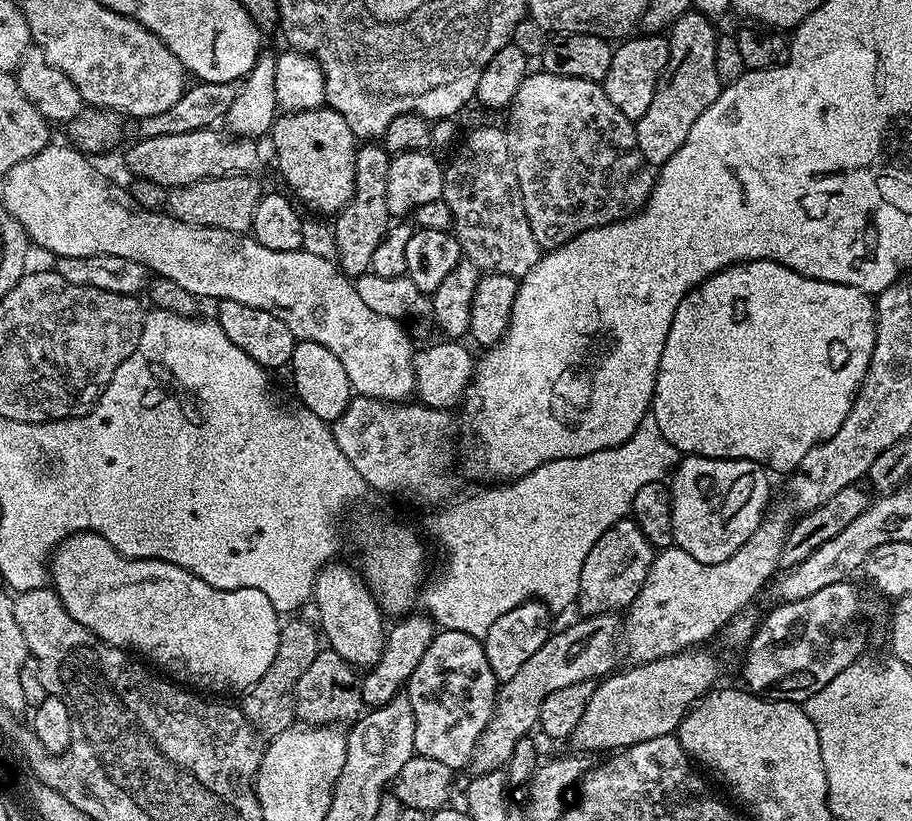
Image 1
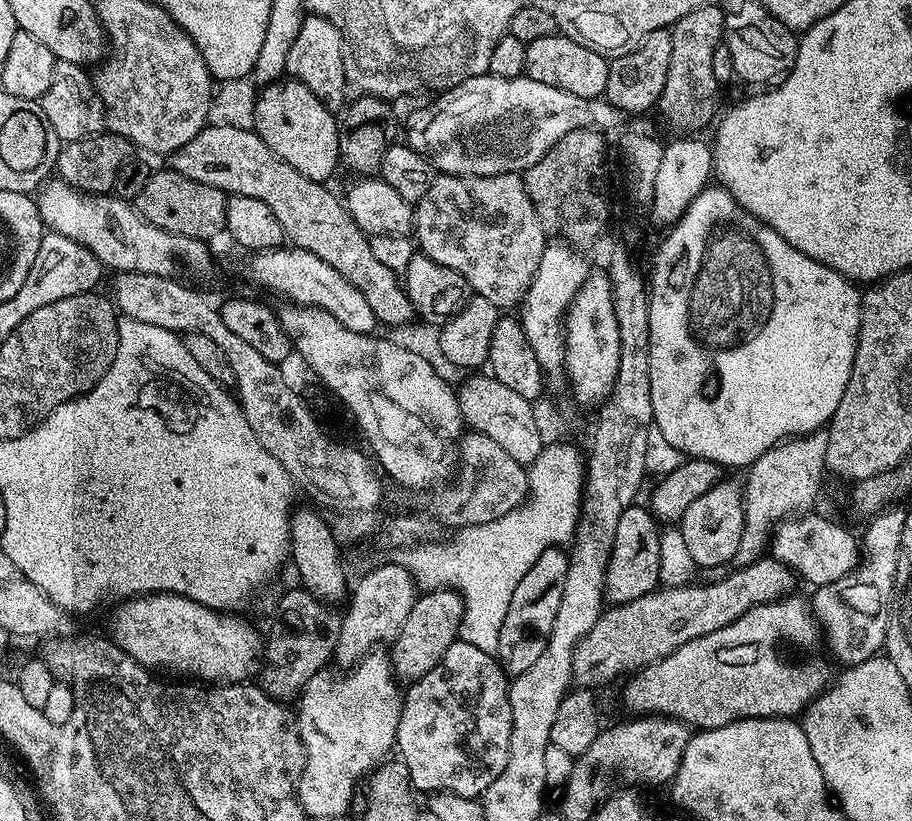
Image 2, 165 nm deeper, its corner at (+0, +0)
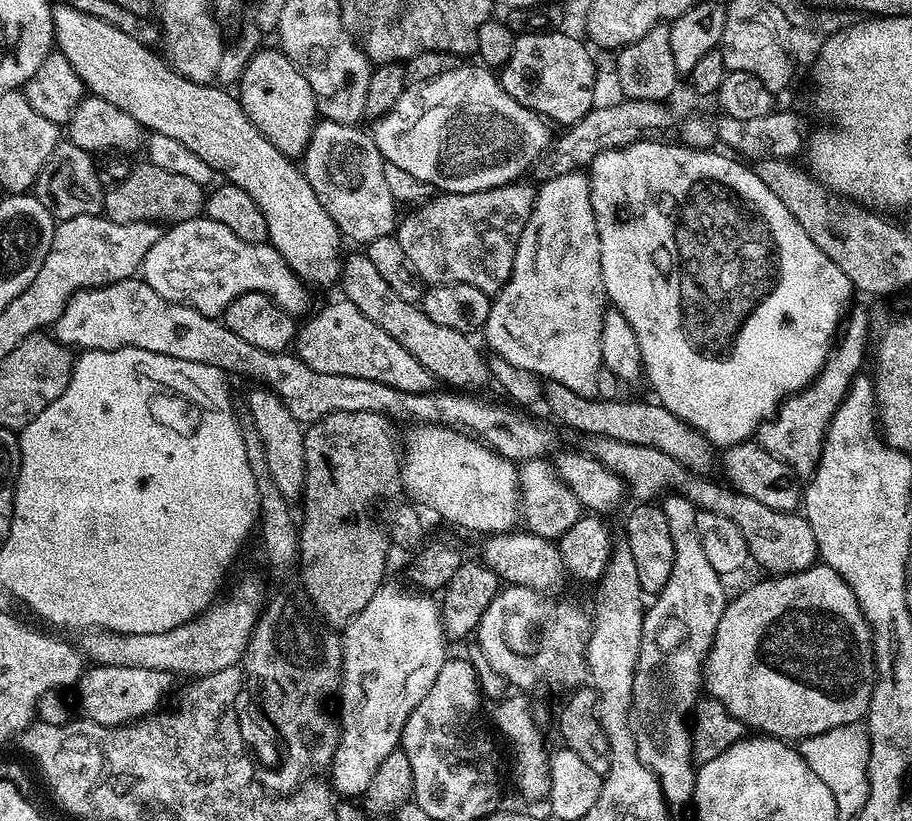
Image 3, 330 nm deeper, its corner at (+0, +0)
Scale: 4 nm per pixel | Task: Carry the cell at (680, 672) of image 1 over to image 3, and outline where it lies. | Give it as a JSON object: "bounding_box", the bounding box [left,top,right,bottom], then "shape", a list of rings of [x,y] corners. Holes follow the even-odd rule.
{"bounding_box":[702,562,876,742],"shape":[[[822,562],[800,572],[780,574],[768,579],[772,580],[760,580],[757,584],[750,585],[741,596],[736,596],[733,600],[731,597],[727,601],[712,648],[708,651],[708,659],[704,661],[702,684],[707,695],[722,702],[722,706],[726,706],[726,710],[730,710],[730,714],[734,714],[734,718],[738,718],[744,725],[785,742],[799,742],[807,736],[817,736],[838,726],[860,724],[868,715],[870,698],[874,694],[876,654],[872,647],[872,628],[858,606],[858,598],[854,598],[854,590],[850,590],[850,586],[833,568],[826,567]]]}

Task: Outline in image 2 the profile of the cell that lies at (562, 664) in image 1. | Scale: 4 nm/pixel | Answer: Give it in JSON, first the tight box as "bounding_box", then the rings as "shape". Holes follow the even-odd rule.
{"bounding_box":[573,556,795,688],"shape":[[[770,556],[733,570],[717,583],[664,586],[628,603],[607,607],[574,650],[573,681],[579,687],[599,688],[624,670],[639,671],[686,642],[728,626],[754,604],[780,599],[795,589],[795,573]]]}

